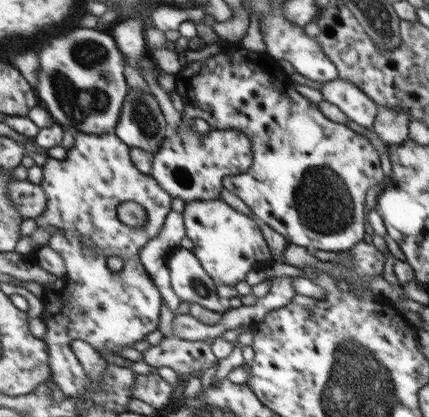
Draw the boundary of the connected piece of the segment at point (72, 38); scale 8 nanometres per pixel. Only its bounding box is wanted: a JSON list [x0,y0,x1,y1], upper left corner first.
[36,28,129,134]

